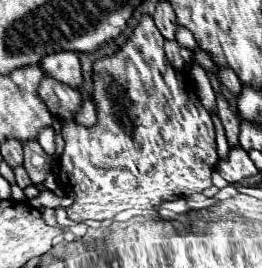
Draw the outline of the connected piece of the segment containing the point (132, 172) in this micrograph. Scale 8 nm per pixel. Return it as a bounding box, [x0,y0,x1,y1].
[59,16,219,222]

